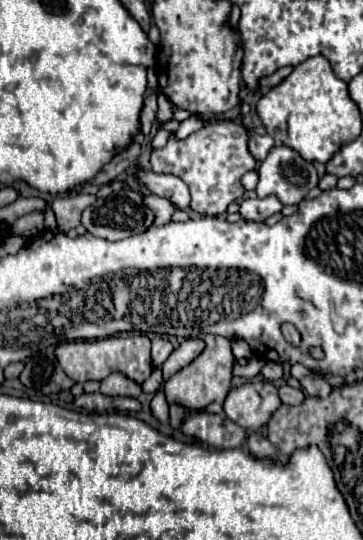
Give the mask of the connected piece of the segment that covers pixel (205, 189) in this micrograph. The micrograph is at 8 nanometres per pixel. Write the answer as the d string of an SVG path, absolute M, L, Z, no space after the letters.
M236 121L204 125L182 141L176 141L172 135L164 149L152 151L150 163L154 173L176 175L190 187L192 211L200 215L222 215L232 201L246 193L240 179L256 167L256 161L248 151L246 127Z

